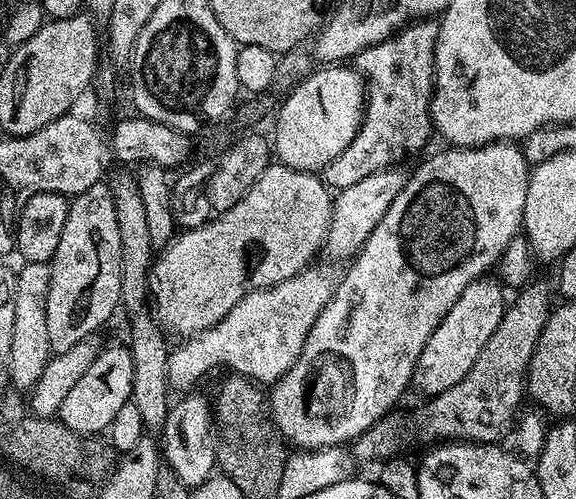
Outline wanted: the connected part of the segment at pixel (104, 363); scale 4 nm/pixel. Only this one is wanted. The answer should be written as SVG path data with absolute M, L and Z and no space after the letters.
M127 345L104 348L82 380L70 389L62 401L58 420L79 434L100 436L109 429L118 410L132 397L132 353Z

